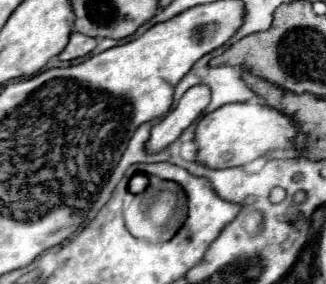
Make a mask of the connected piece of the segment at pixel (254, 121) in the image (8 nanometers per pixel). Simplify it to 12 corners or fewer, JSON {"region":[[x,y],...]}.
{"region":[[260,102],[226,104],[194,130],[196,162],[244,166],[292,148],[298,126]]}

